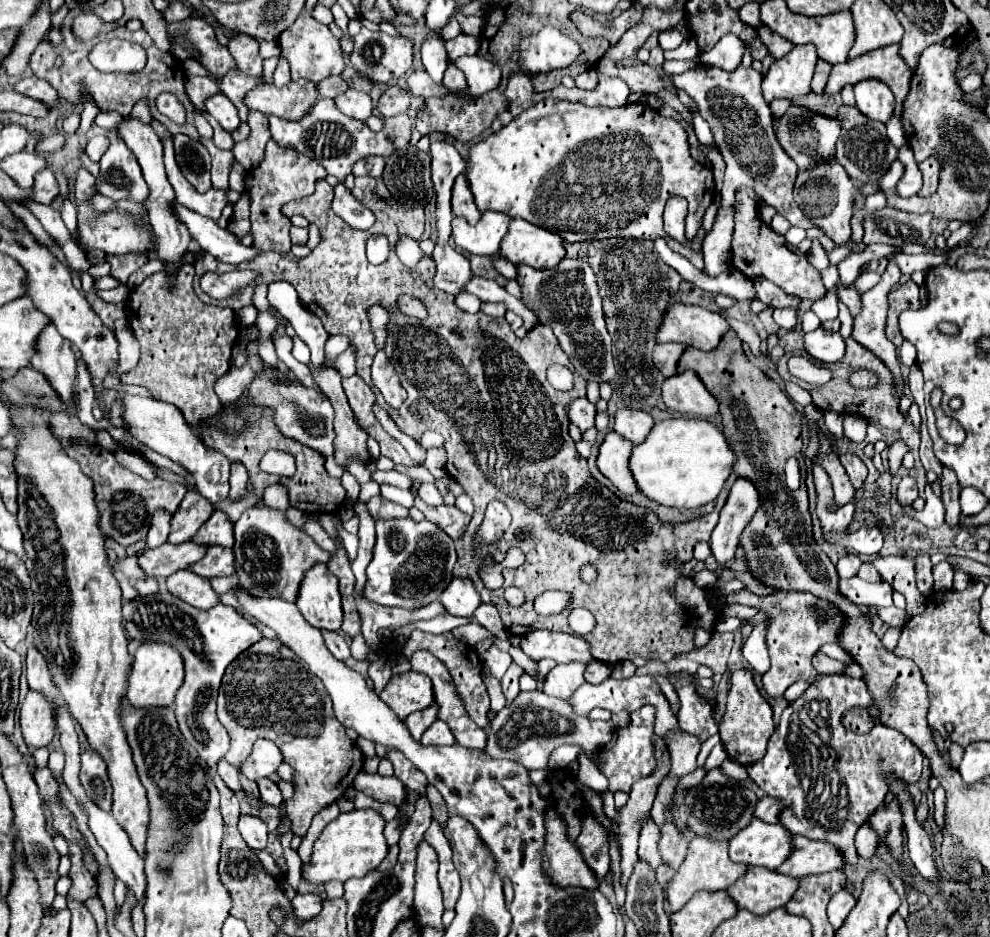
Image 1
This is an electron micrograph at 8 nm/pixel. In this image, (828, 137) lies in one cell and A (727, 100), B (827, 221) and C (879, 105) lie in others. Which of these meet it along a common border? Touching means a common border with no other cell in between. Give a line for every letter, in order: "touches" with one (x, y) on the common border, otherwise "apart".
A: touches (782, 146)
B: touches (817, 165)
C: apart

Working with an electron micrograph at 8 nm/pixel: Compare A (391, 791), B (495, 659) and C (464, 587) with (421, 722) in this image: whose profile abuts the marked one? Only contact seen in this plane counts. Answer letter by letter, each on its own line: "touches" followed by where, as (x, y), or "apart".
A: apart
B: apart
C: apart

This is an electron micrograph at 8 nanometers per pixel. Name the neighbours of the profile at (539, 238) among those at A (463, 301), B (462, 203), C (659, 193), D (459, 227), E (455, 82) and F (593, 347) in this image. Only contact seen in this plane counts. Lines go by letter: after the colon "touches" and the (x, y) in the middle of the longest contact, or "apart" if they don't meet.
A: apart
B: apart
C: touches (540, 227)
D: touches (504, 236)
E: apart
F: touches (540, 269)

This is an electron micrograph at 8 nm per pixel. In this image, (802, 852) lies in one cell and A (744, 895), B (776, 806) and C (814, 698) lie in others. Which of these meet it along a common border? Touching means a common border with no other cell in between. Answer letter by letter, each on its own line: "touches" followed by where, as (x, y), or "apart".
A: touches (787, 875)
B: apart
C: touches (824, 840)

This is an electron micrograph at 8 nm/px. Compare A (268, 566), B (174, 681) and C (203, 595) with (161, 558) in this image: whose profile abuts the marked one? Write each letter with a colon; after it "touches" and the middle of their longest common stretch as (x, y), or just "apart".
A: apart
B: apart
C: touches (176, 571)

